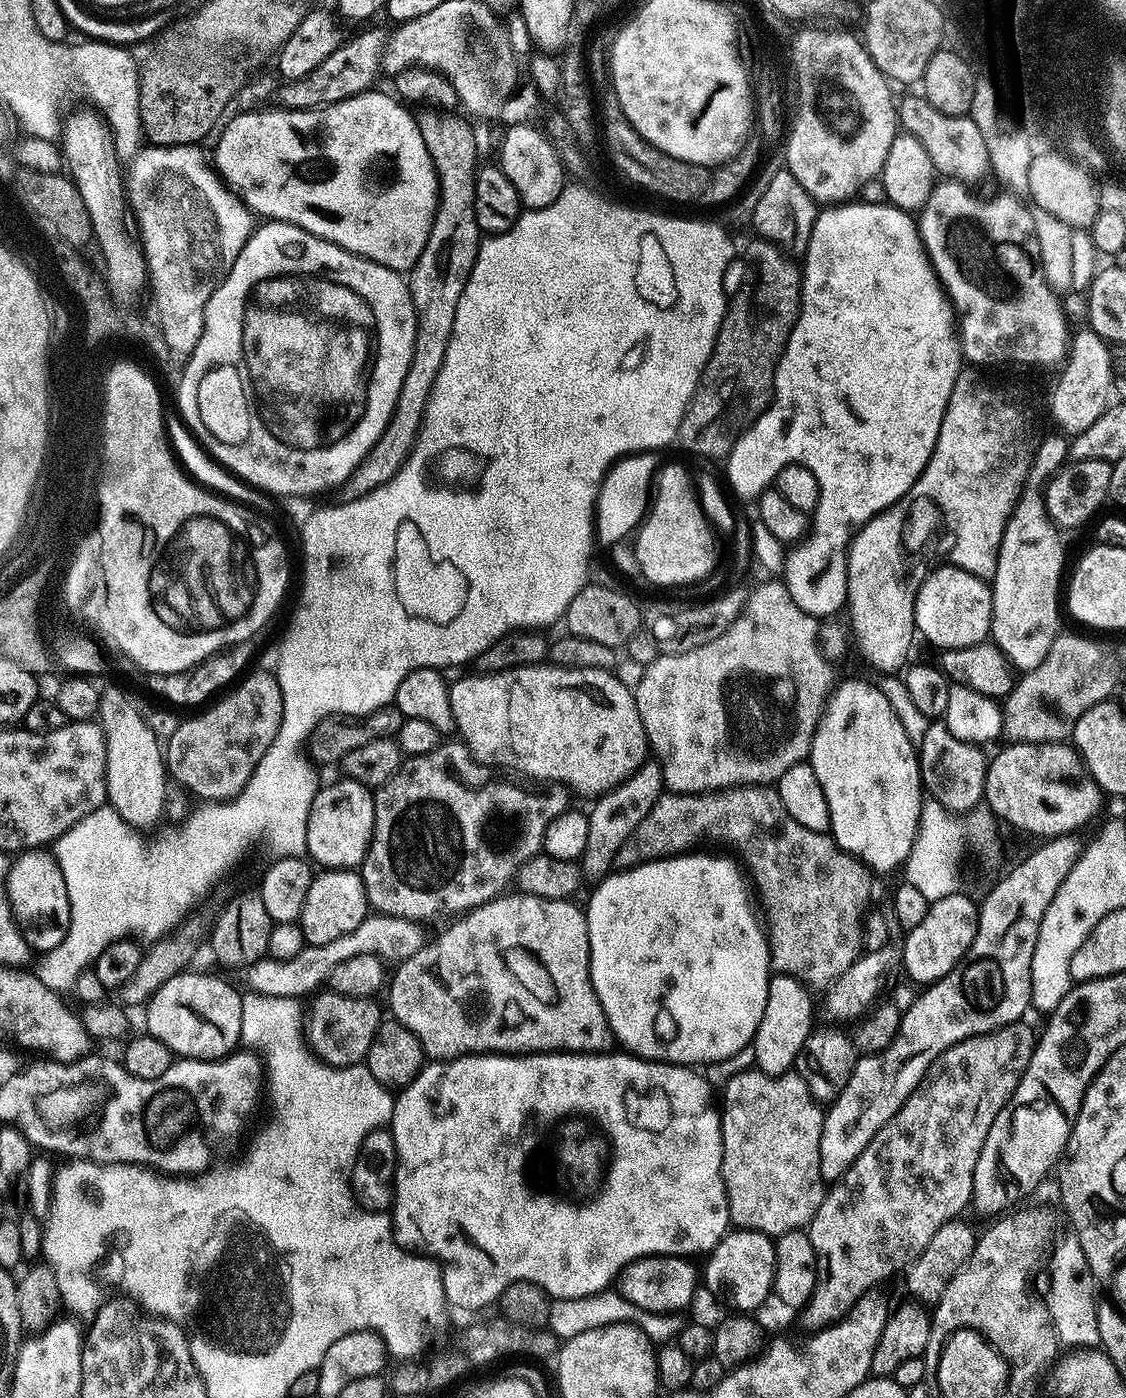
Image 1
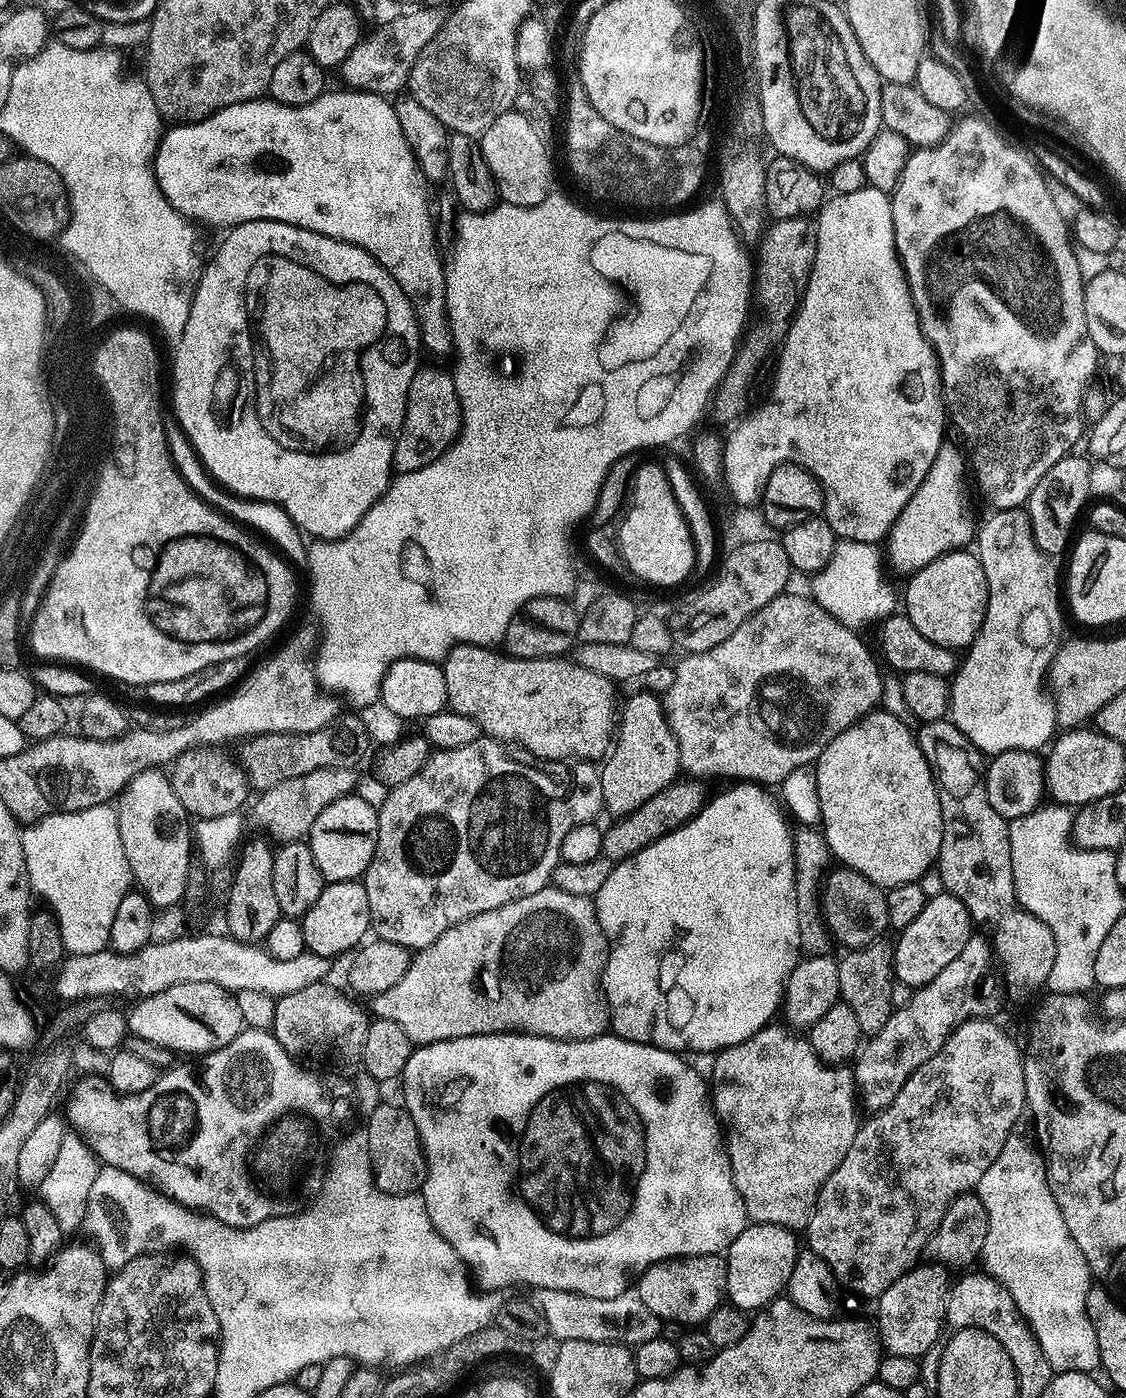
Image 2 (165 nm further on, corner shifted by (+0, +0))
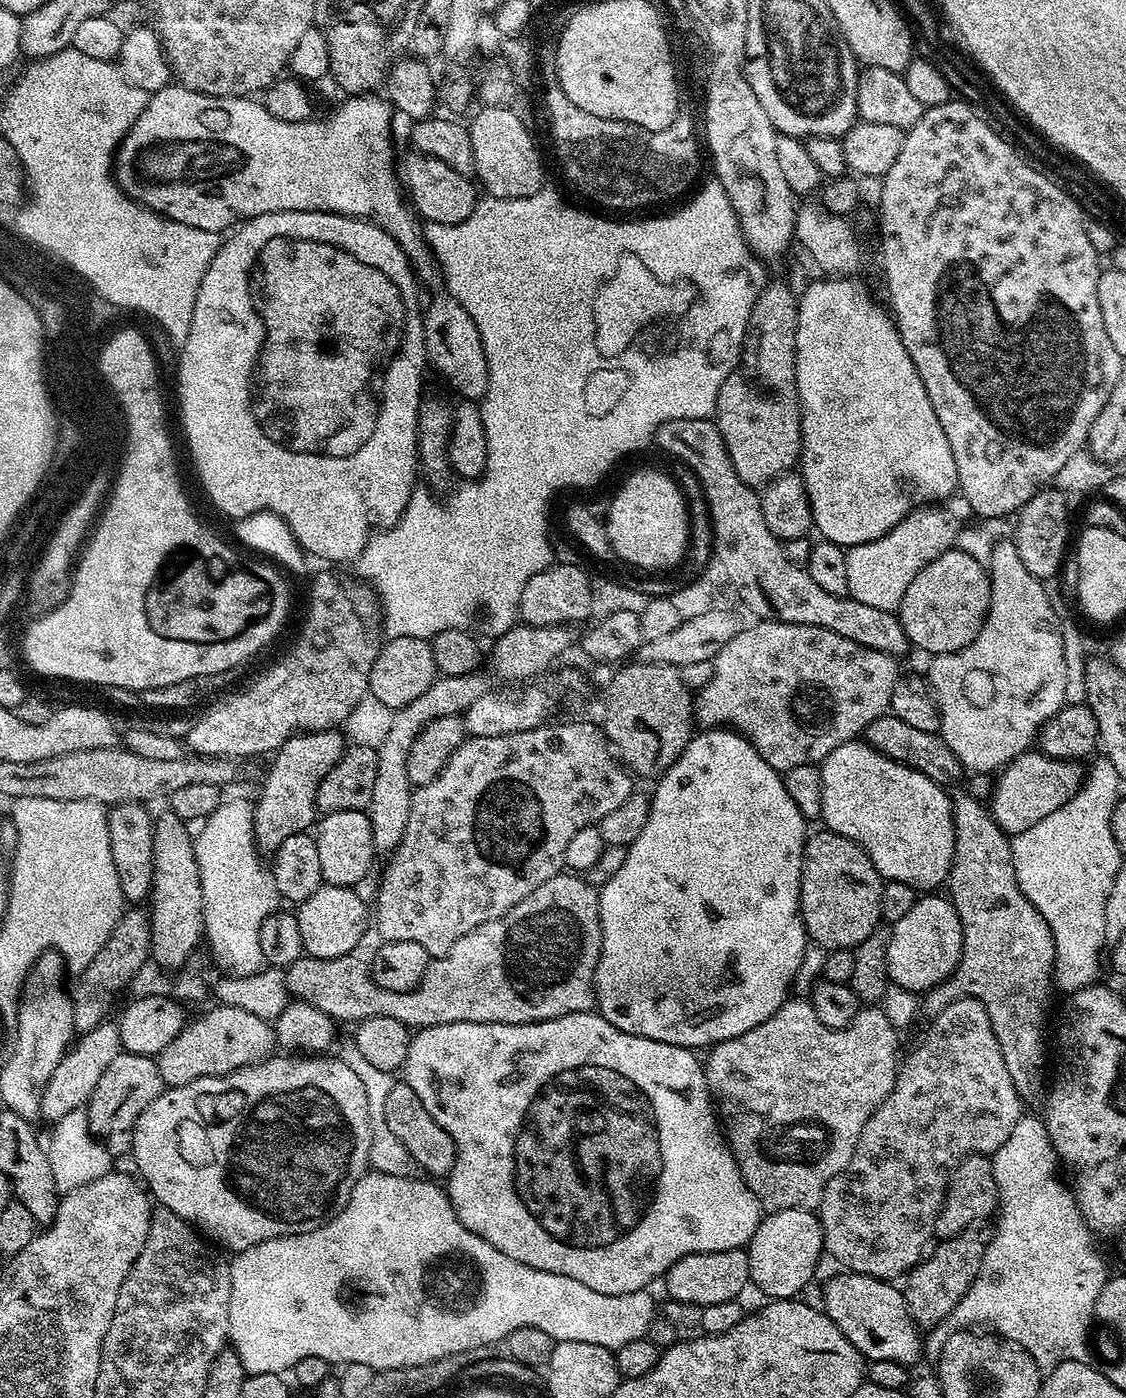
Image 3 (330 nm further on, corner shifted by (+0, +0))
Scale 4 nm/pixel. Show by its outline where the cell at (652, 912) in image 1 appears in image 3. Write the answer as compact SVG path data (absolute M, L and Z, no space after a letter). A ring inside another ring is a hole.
M729 727L697 731L682 750L682 754L662 773L659 779L655 781L655 784L656 793L651 793L650 803L648 805L648 817L646 818L646 826L642 826L642 834L638 834L635 842L628 845L626 862L622 862L622 867L618 869L618 874L614 874L614 878L610 878L610 882L606 882L604 887L599 889L602 946L600 947L600 957L598 958L598 966L594 974L596 1008L599 1015L606 1018L606 1022L610 1022L615 1028L622 1030L626 1034L650 1038L654 1042L666 1042L679 1048L704 1050L713 1044L721 1044L730 1038L738 1038L742 1034L746 1034L746 1030L754 1030L754 1026L762 1026L762 1022L766 1022L766 1018L773 1016L784 1005L785 1000L789 999L790 992L788 992L788 987L791 986L792 979L795 978L796 971L799 970L800 963L804 960L804 944L806 945L804 922L800 918L800 875L802 874L802 862L804 861L804 841L806 839L804 827L806 827L806 821L802 810L798 810L798 806L794 806L790 794L786 794L783 775L775 772L768 765L766 758L762 758L762 754L758 754L758 750L754 750L754 746L745 736L740 735L739 732L732 731Z

